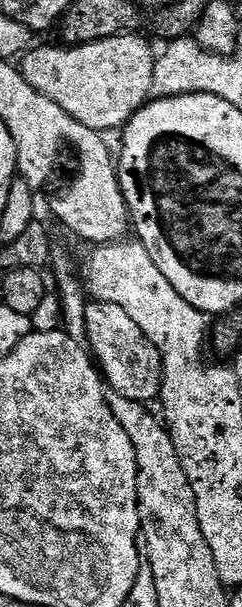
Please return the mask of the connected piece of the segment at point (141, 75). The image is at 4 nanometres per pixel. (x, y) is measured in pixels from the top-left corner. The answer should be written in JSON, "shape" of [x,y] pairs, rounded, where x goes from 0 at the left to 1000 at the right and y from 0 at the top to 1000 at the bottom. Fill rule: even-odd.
{"shape":[[[512,56],[364,72],[248,76],[227,71],[182,79],[132,77],[87,94],[87,117],[136,148],[236,168],[236,175],[335,201],[335,208],[446,221],[471,211],[492,214],[521,208],[616,165],[649,86],[574,58]]]}

